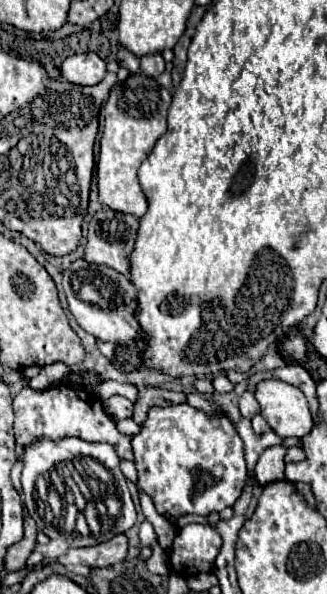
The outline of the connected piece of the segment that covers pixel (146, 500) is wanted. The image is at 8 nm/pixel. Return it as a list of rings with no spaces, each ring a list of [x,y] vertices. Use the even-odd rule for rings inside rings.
[[[138,491],[138,495],[140,495],[140,505],[142,505],[144,517],[152,523],[152,527],[154,527],[154,531],[156,531],[156,535],[158,535],[160,547],[168,553],[170,547],[172,547],[172,541],[174,541],[174,537],[176,537],[176,529],[178,529],[178,527],[176,527],[172,521],[164,519],[164,517],[156,511],[152,499],[150,499],[144,491]]]

